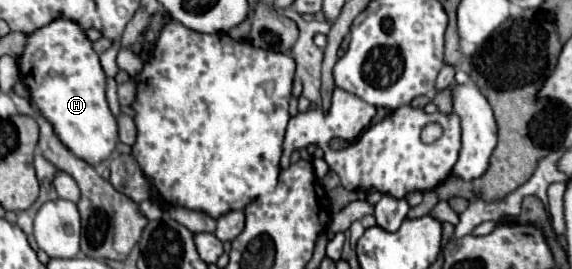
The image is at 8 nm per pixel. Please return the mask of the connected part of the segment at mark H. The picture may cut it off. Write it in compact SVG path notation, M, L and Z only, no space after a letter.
M59 16L27 34L27 44L17 64L21 82L29 88L35 108L53 126L55 136L91 166L107 160L117 146L119 132L105 98L107 76L87 32L77 22Z

